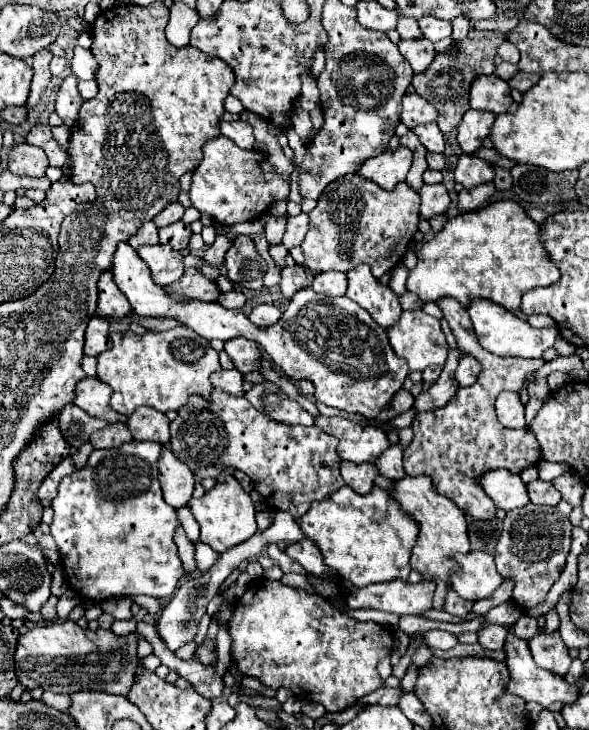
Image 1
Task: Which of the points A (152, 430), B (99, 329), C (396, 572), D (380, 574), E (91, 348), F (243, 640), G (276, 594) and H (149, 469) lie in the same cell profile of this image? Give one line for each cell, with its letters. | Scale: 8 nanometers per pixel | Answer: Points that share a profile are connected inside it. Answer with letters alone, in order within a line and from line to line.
A
B E
C D
F G
H

